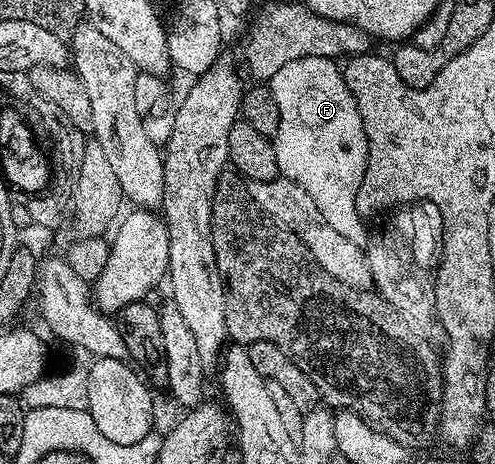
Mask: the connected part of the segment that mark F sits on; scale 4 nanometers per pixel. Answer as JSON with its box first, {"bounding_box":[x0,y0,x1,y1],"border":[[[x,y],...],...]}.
{"bounding_box":[270,57,368,244],"border":[[[306,57],[298,61],[290,61],[290,65],[282,65],[278,73],[270,81],[274,102],[278,105],[278,129],[274,136],[278,169],[285,179],[294,181],[306,193],[310,193],[314,205],[322,217],[326,217],[326,225],[331,225],[337,233],[342,233],[346,241],[363,244],[365,220],[361,219],[356,208],[358,185],[364,176],[368,160],[368,142],[362,129],[362,117],[358,113],[358,105],[346,89],[343,70],[333,60],[326,57]]]}

